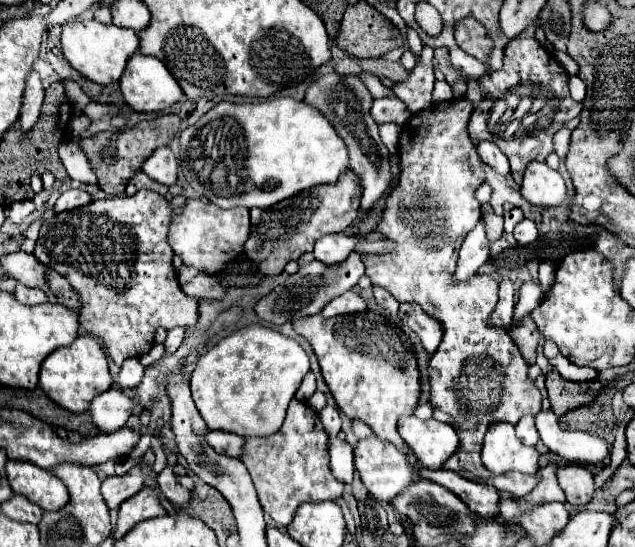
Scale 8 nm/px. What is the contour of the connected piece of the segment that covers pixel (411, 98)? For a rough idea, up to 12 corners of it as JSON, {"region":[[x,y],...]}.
{"region":[[424,46],[420,62],[394,94],[412,114],[432,106],[434,48]]}

